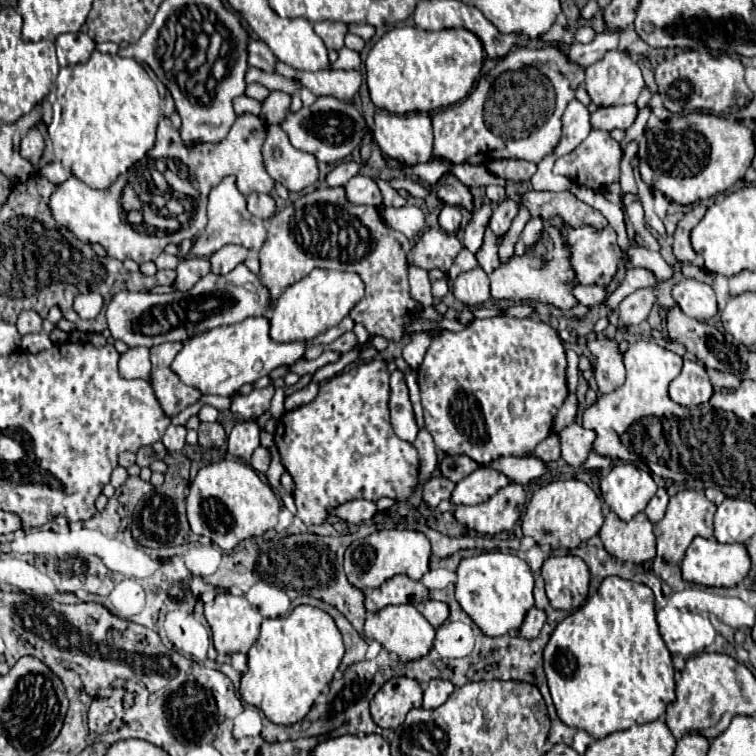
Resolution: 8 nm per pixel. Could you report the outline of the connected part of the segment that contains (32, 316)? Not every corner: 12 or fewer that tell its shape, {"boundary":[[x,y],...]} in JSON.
{"boundary":[[23,310],[15,326],[19,334],[41,332],[39,314]]}

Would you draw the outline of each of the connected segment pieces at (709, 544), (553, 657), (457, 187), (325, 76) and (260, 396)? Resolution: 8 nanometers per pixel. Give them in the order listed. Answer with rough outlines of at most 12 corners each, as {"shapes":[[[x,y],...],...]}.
{"shapes":[[[695,538],[683,580],[737,586],[749,572],[745,544]],[[607,576],[543,664],[593,738],[659,720],[671,652],[645,584]],[[445,172],[431,190],[449,206],[475,212],[469,188]],[[283,62],[275,72],[297,78],[315,96],[349,102],[363,78],[357,70],[301,72]],[[275,388],[235,394],[231,412],[257,420],[269,410]]]}

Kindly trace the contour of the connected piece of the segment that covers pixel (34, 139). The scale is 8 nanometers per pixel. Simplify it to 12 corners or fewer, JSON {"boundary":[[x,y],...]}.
{"boundary":[[31,128],[21,140],[21,156],[37,164],[43,154],[43,136]]}

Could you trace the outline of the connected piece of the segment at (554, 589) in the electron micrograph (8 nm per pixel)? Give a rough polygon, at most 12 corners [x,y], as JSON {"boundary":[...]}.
{"boundary":[[551,556],[541,574],[553,608],[587,600],[589,570],[579,556]]}

